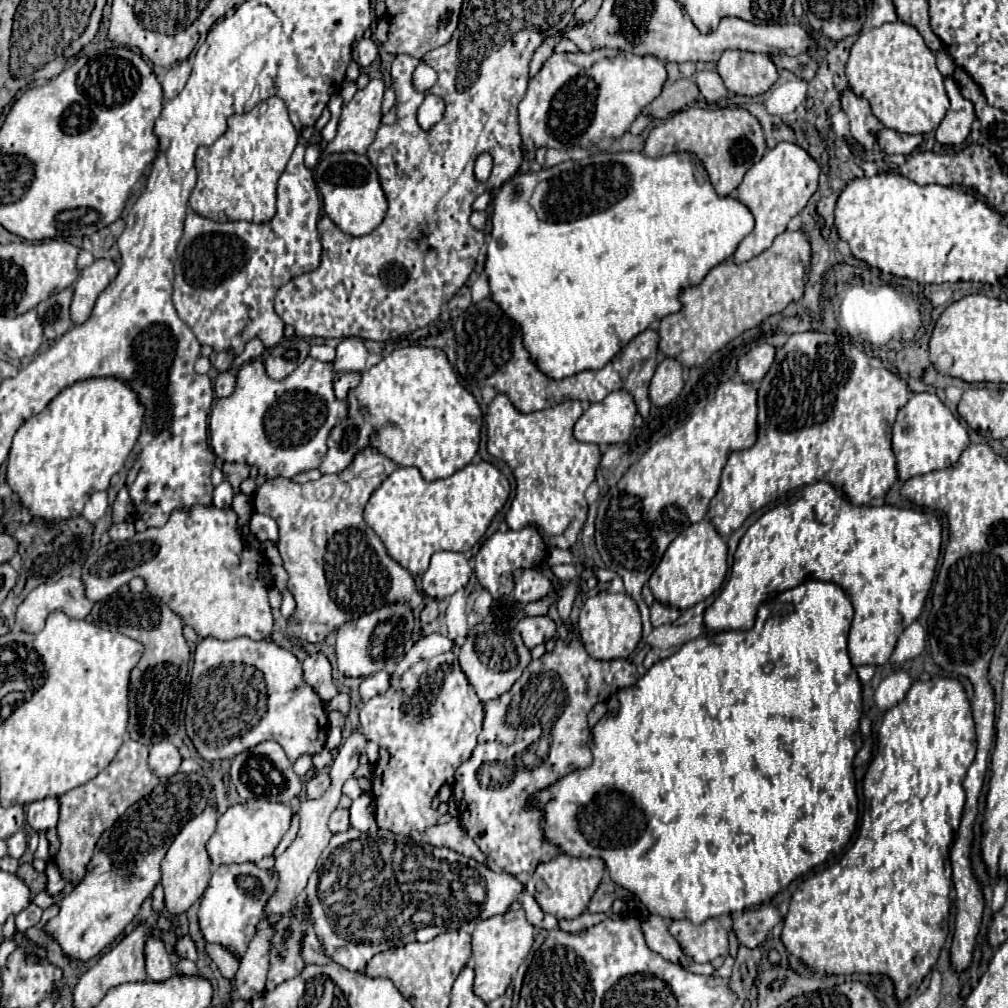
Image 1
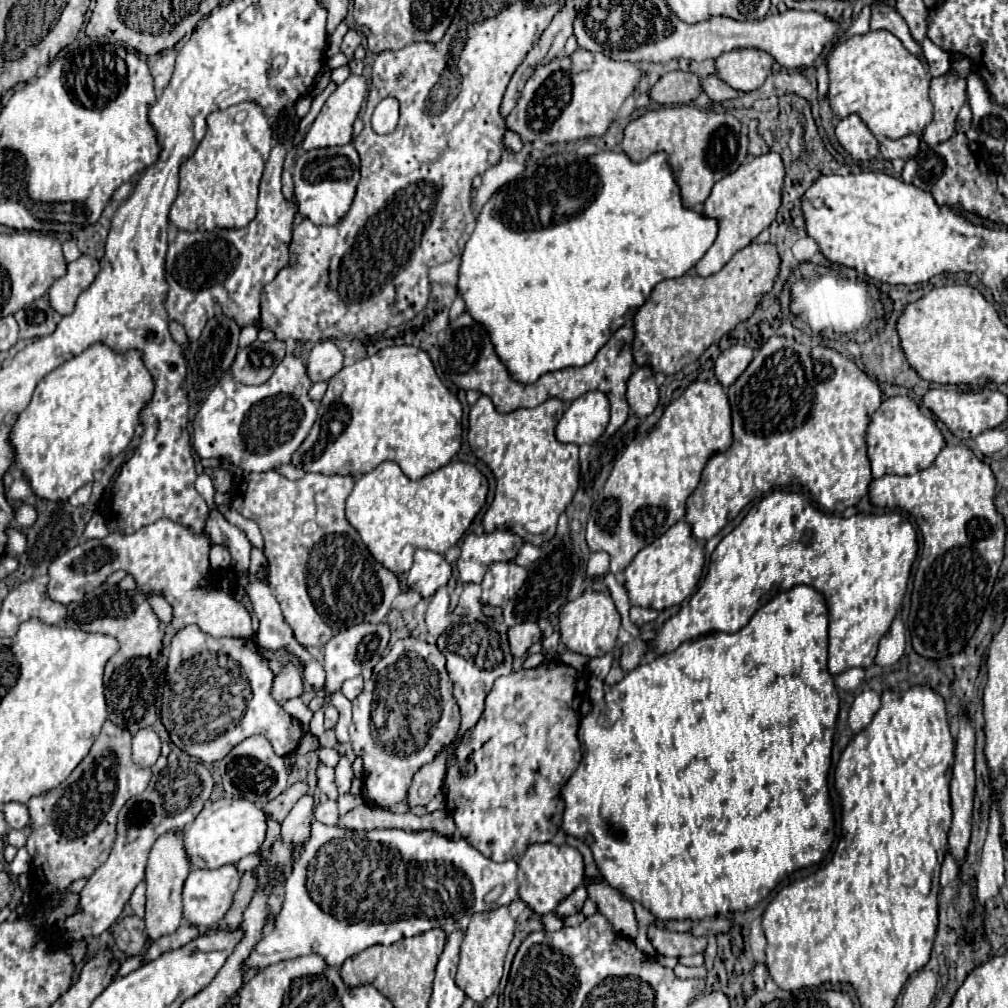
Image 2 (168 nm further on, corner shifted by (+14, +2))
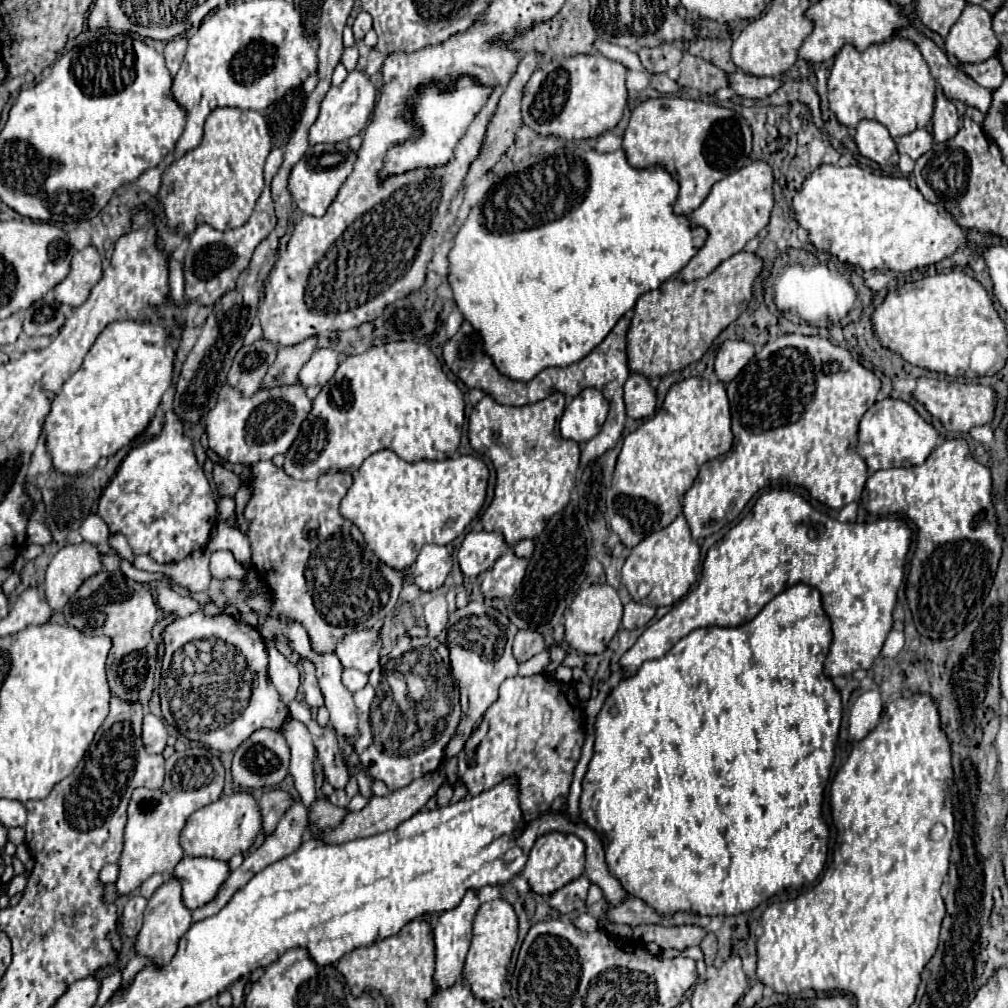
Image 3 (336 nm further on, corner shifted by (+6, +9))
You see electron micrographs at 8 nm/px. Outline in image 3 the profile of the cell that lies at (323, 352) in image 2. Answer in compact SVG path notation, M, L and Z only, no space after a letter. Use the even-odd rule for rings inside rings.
M318 348L300 370L298 382L302 386L316 386L316 384L322 386L334 376L334 370L338 368L338 364L340 364L340 358L334 350Z

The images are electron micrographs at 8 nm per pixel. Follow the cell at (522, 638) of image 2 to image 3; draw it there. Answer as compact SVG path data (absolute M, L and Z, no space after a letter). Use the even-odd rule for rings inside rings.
M518 630L512 650L514 650L516 662L520 664L520 662L530 660L538 652L546 650L546 644L544 644L544 638L540 634L534 634L534 630Z

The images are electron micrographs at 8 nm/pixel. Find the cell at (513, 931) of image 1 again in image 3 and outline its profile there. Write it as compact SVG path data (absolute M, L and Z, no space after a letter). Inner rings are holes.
M496 898L492 902L484 902L478 908L476 920L474 920L472 944L464 962L464 978L470 984L472 994L478 1000L490 1002L502 996L502 986L506 980L506 966L510 964L516 938L518 938L518 918L516 918L514 908L506 900Z

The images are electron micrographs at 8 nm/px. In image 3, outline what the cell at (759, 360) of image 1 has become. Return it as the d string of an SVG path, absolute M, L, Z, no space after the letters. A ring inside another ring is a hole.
M724 340L716 354L714 372L720 382L730 382L736 374L746 366L746 362L754 356L754 346L744 340Z

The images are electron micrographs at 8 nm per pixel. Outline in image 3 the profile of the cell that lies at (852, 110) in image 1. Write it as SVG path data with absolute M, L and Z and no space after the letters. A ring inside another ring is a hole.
M862 120L854 130L854 140L860 154L878 162L880 166L898 164L896 142L892 140L890 132L880 122Z

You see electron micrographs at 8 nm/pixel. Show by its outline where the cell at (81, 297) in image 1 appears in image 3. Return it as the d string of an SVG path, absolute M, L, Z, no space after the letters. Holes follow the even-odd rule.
M94 246L74 254L70 274L54 288L54 298L68 306L86 302L92 286L102 278L102 258Z

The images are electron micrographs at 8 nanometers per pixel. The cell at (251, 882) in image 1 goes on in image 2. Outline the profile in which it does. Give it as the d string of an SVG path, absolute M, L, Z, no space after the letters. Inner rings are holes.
M224 865L218 869L192 869L184 883L184 919L200 929L216 927L234 903L234 895L240 885L240 873L236 865Z

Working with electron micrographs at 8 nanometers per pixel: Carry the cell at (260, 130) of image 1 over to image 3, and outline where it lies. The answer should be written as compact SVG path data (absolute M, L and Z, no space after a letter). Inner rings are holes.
M216 108L206 120L202 142L196 148L188 150L182 158L168 164L166 170L162 172L162 186L158 192L158 200L164 208L164 218L168 228L178 236L190 236L200 222L206 222L216 230L226 230L226 226L240 228L250 218L254 202L262 192L264 186L262 168L270 148L272 140L268 134L268 124L258 112L240 108Z

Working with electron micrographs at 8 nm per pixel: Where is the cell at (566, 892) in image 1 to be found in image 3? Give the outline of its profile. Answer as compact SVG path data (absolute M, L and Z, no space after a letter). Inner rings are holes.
M548 832L534 842L528 862L522 870L522 876L528 880L530 888L536 894L550 896L554 890L562 888L566 882L572 882L574 878L578 878L584 872L584 862L586 862L584 860L584 842L578 836L564 834L564 832Z

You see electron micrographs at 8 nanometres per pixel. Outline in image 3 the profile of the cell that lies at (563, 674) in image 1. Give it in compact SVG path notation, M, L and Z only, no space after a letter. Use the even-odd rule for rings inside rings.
M534 674L528 678L514 676L502 682L498 700L486 710L480 726L474 730L464 746L460 756L460 780L466 784L472 796L482 790L490 790L502 782L502 778L516 774L519 779L519 802L526 820L536 818L536 814L552 808L554 812L562 812L568 802L568 784L572 782L572 772L576 760L580 760L580 750L584 744L584 714L580 700L572 686L552 682L544 674Z

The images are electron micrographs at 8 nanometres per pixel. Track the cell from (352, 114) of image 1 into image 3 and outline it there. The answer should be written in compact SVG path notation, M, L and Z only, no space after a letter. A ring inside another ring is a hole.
M358 70L348 72L346 80L340 86L332 86L324 96L320 104L320 114L308 132L310 144L314 146L320 142L346 142L348 138L356 136L360 130L366 128L370 114L374 110L374 100L376 100L376 88L368 80L368 76Z

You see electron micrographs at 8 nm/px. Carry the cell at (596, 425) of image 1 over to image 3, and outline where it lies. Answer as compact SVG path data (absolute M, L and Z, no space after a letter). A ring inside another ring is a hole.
M596 388L582 390L560 418L560 434L566 440L588 442L598 434L608 414L608 402Z

